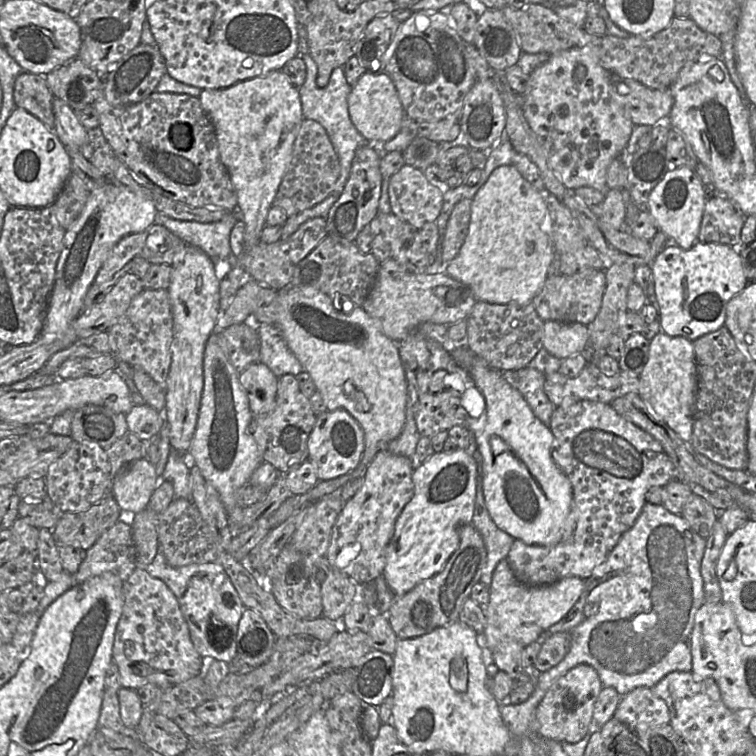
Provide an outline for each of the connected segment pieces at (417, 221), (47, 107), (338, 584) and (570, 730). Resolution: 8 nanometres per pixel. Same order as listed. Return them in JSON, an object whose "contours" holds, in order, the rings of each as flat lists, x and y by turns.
{"contours":[[[404,165,389,179,388,186,391,213,420,230,424,224,435,222,443,205,444,190,431,184,424,172]],[[29,72,21,73,14,84,14,101,18,108,28,111,55,132,53,95,45,77]],[[327,568,327,575,320,586,322,600,322,617,325,619,339,623,350,605,359,598,359,586,357,586,348,577]],[[580,664,560,677,546,692,536,710,537,734,549,740,577,743,588,733,597,697,603,689,597,671]]]}

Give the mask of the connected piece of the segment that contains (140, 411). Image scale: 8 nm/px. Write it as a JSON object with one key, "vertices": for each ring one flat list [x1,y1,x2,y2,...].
{"vertices":[[147,404,134,405,125,417,128,432,145,443,155,439,165,425,163,412,158,412]]}

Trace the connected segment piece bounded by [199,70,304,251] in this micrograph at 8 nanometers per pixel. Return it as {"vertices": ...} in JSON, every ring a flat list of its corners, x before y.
{"vertices":[[276,70,228,88,205,89,199,99,215,128,220,159,229,173,237,195,240,220,245,224,243,247,247,251,260,242,268,212,273,207,274,198,291,162,294,143,304,119,299,88,292,84,282,70]]}

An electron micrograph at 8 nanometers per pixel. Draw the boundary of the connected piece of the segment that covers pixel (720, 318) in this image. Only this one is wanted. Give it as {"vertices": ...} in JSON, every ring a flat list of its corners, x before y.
{"vertices":[[697,241,688,249,683,249,679,245,665,247,655,256,650,268,659,305,661,332,669,336,681,336,691,341,724,326,728,301,741,292,748,283,737,248,721,243]]}

